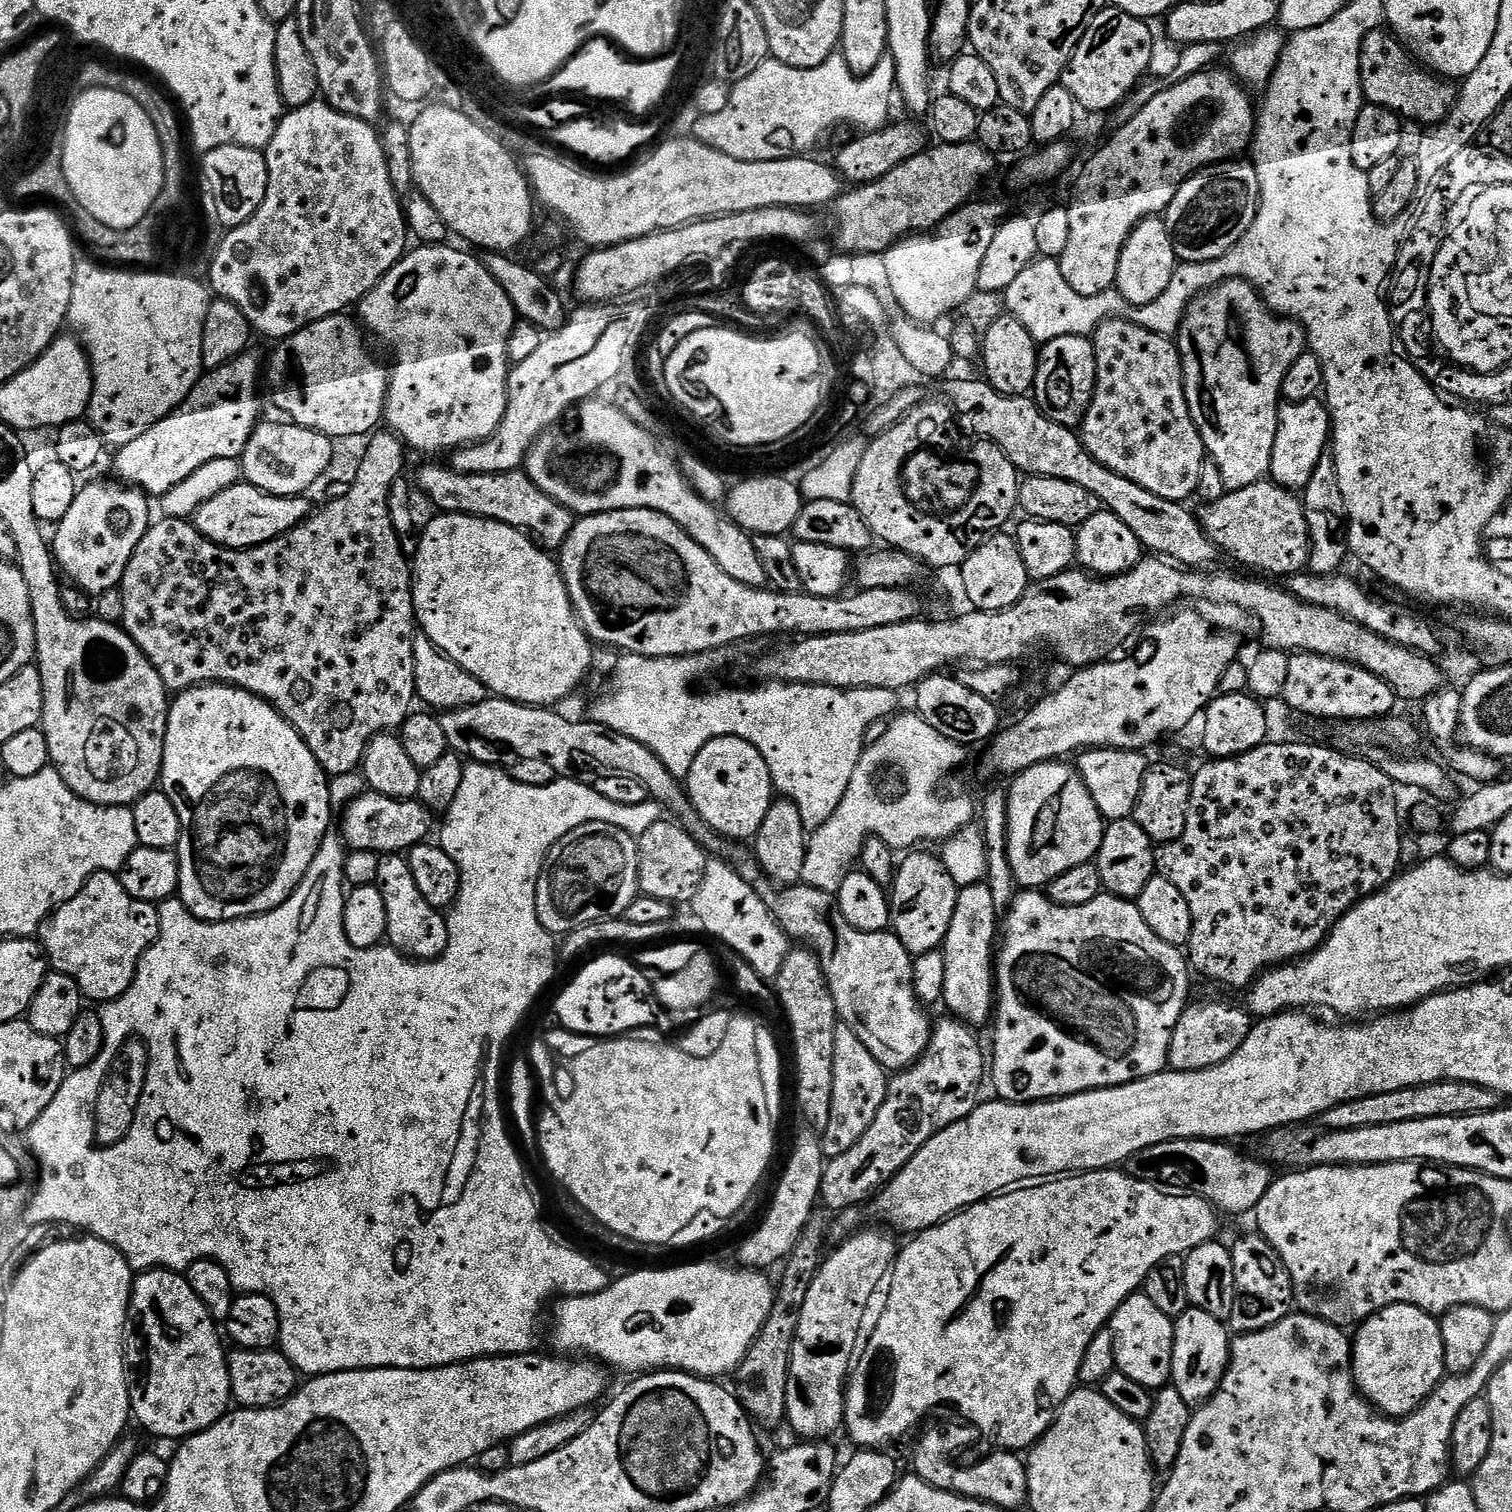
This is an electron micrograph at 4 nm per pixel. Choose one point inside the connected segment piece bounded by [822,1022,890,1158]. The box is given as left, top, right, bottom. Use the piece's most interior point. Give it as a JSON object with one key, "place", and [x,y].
{"place":[860,1086]}

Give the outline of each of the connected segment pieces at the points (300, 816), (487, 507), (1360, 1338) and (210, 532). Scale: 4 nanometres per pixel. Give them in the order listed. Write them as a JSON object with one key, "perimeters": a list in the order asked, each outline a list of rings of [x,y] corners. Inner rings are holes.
{"perimeters":[[[[198,684],[195,688],[187,688],[171,701],[168,710],[168,729],[164,743],[164,765],[160,767],[159,783],[162,791],[174,802],[174,810],[178,810],[178,818],[182,822],[182,834],[178,845],[180,858],[180,887],[178,898],[188,907],[188,913],[199,920],[222,922],[223,920],[241,920],[247,916],[261,916],[263,912],[274,910],[285,904],[294,894],[294,890],[302,882],[306,870],[310,870],[310,862],[314,862],[314,854],[318,854],[320,843],[329,835],[332,824],[332,795],[328,789],[330,777],[324,767],[314,758],[307,742],[294,730],[294,726],[285,716],[281,716],[271,704],[260,696],[250,694],[241,688],[233,688],[231,684]]],[[[527,471],[478,474],[484,480],[484,512],[478,518],[502,522],[506,526],[523,532],[538,548],[552,554],[563,548],[568,535],[572,533],[574,514],[554,498],[550,498],[528,476]]],[[[1395,1304],[1375,1312],[1355,1332],[1352,1376],[1361,1396],[1377,1412],[1393,1418],[1409,1416],[1421,1408],[1446,1375],[1439,1319],[1418,1306]]],[[[241,482],[230,486],[230,490],[222,490],[222,494],[214,494],[210,502],[202,502],[196,511],[194,523],[206,539],[224,548],[257,548],[304,523],[313,511],[308,498],[304,494],[275,496],[263,492],[258,486]]]]}

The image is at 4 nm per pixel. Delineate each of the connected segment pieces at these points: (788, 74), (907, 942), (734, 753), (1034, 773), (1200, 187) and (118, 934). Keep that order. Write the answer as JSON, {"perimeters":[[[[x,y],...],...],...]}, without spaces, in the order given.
{"perimeters":[[[[839,54],[832,55],[829,60],[813,68],[795,68],[786,66],[781,60],[768,58],[748,77],[734,84],[729,91],[726,107],[718,110],[718,114],[699,117],[694,125],[694,136],[706,146],[722,154],[730,154],[730,158],[738,158],[742,162],[781,160],[787,156],[804,154],[839,124],[849,124],[865,133],[885,127],[890,120],[888,99],[894,96],[895,83],[894,58],[887,54],[865,76],[855,76]]],[[[912,850],[907,853],[905,860],[899,861],[894,872],[894,879],[890,885],[890,928],[896,937],[906,946],[913,957],[921,956],[927,952],[937,951],[943,945],[946,934],[950,930],[950,918],[954,918],[956,905],[956,883],[950,878],[943,859],[939,855],[931,856],[924,850]]],[[[733,736],[714,738],[698,750],[686,777],[686,795],[713,832],[732,840],[751,841],[766,818],[774,789],[766,758],[750,742]]],[[[1051,760],[1049,764],[1030,766],[1011,781],[1008,797],[1008,861],[1017,885],[1024,890],[1043,889],[1054,878],[1066,874],[1074,866],[1095,861],[1104,837],[1106,821],[1084,785],[1079,771],[1068,762]]],[[[1248,158],[1223,160],[1220,164],[1212,164],[1195,172],[1186,183],[1174,194],[1174,202],[1170,202],[1166,213],[1168,233],[1174,246],[1177,261],[1185,264],[1210,262],[1214,258],[1222,258],[1250,230],[1260,205],[1260,187],[1256,165]]],[[[96,872],[78,891],[74,898],[57,908],[45,918],[38,931],[38,943],[48,957],[51,971],[74,978],[81,997],[99,1002],[117,1000],[134,982],[134,974],[144,952],[158,938],[160,929],[159,907],[134,898],[122,886],[119,875]]]]}

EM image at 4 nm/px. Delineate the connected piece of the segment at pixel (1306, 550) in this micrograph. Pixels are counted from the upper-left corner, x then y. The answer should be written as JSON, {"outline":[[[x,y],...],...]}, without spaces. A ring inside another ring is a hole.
{"outline":[[[1265,478],[1259,480],[1254,486],[1246,486],[1242,490],[1237,492],[1225,491],[1222,498],[1218,498],[1218,502],[1213,504],[1204,504],[1201,507],[1201,512],[1198,512],[1198,519],[1200,526],[1203,528],[1204,533],[1211,538],[1212,543],[1216,545],[1217,549],[1221,553],[1229,552],[1234,559],[1240,564],[1245,564],[1248,568],[1257,568],[1257,573],[1268,574],[1264,572],[1270,572],[1274,576],[1285,576],[1285,578],[1291,578],[1297,574],[1303,573],[1308,568],[1308,559],[1310,558],[1310,550],[1312,549],[1312,543],[1310,542],[1310,534],[1308,533],[1308,523],[1306,522],[1306,514],[1304,513],[1303,499],[1293,489],[1283,488],[1280,484],[1273,482],[1271,479]]]}

